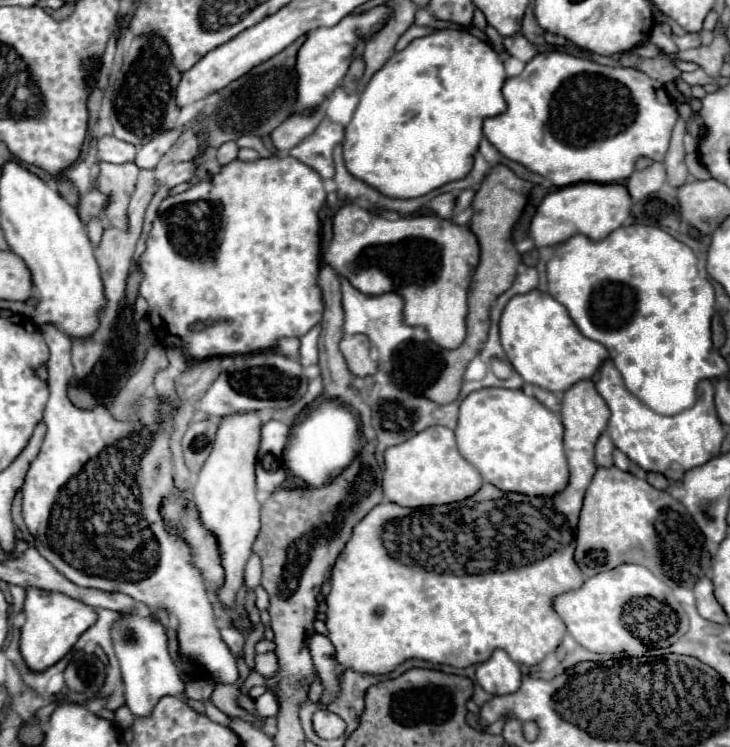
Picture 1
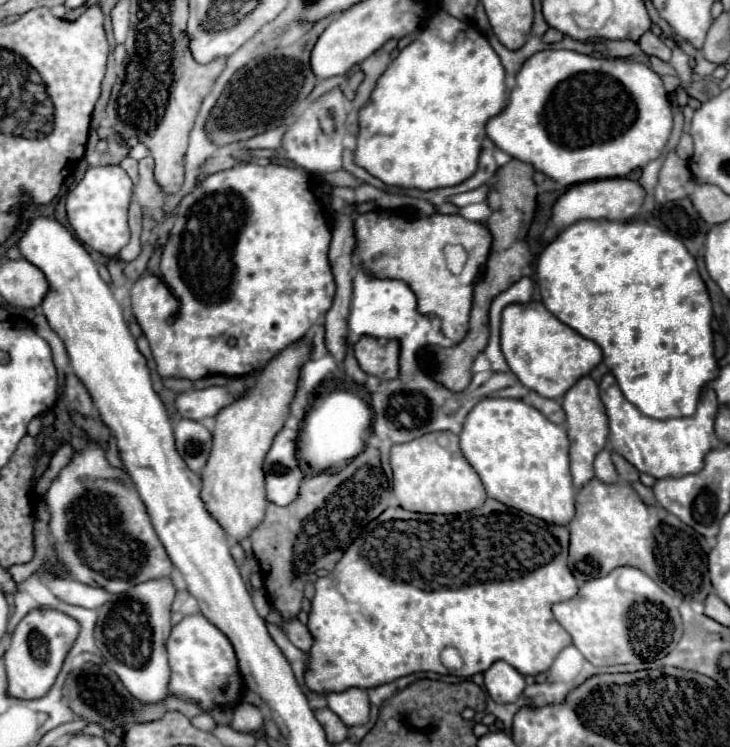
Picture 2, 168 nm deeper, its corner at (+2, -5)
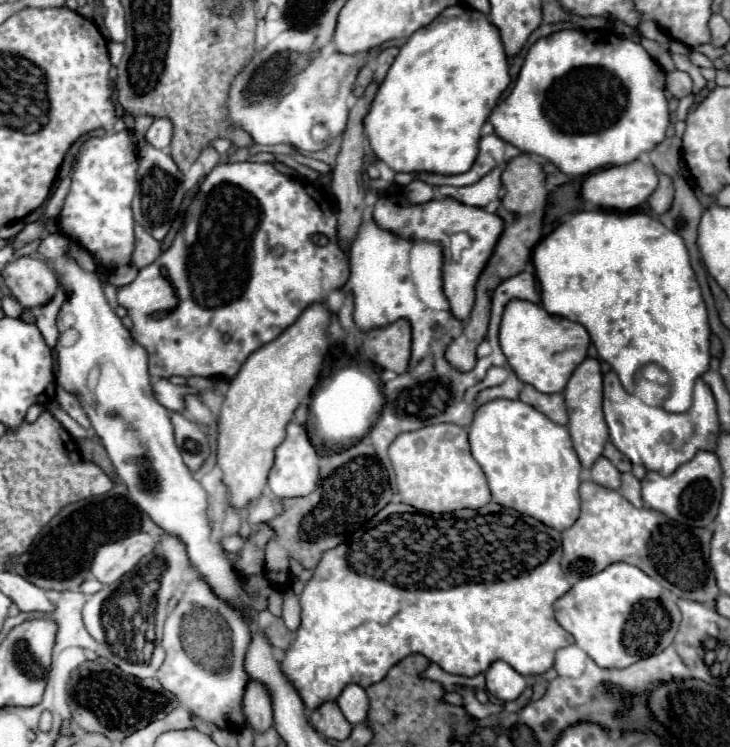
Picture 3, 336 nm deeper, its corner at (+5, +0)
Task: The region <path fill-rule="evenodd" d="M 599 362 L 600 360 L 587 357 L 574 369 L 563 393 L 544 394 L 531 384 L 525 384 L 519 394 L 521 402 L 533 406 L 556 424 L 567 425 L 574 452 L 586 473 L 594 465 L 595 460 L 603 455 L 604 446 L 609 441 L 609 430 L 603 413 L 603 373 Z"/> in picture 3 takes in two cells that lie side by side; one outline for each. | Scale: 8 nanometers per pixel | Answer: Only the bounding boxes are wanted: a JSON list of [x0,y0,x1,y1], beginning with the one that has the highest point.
[[563,357,609,473],[519,384,567,425]]

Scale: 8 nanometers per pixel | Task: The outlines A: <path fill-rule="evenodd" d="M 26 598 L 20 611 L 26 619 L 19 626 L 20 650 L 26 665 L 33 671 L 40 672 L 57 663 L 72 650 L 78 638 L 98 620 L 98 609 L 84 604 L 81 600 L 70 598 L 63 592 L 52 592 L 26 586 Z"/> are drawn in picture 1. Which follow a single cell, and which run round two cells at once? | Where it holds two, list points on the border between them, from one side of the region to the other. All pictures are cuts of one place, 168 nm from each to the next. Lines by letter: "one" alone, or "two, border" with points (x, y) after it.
A: one

